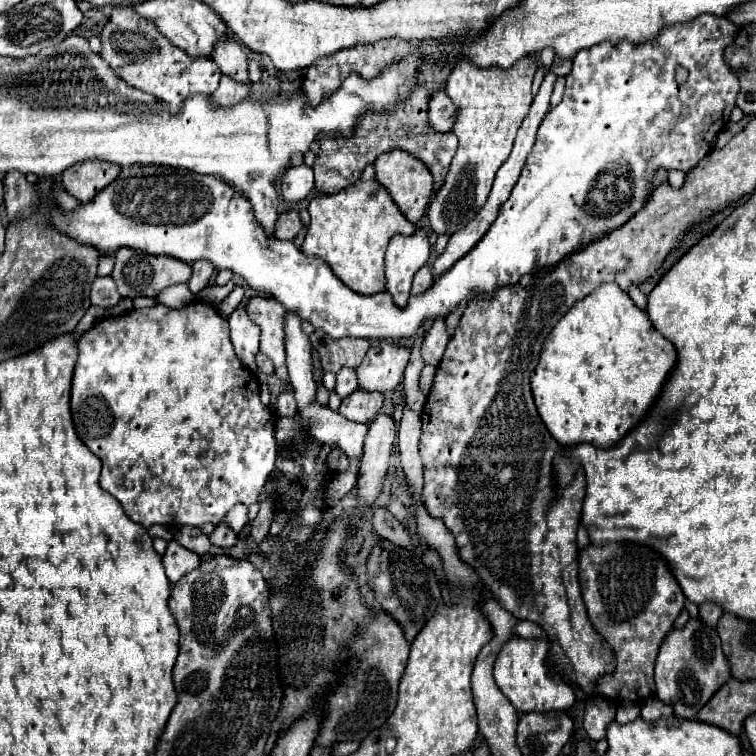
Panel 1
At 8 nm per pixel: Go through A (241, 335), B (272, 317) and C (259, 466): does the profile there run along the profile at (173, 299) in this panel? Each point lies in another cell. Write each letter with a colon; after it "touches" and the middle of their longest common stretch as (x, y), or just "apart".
A: apart
B: apart
C: touches (177, 307)

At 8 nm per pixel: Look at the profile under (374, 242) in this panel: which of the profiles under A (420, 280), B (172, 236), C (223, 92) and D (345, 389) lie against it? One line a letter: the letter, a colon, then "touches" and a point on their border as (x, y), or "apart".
A: apart
B: touches (336, 275)
C: apart
D: apart

